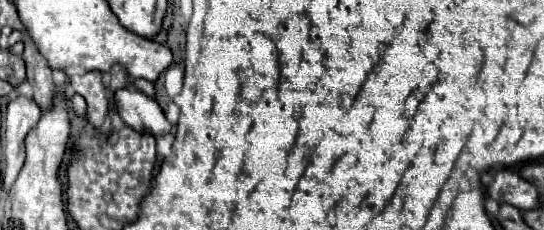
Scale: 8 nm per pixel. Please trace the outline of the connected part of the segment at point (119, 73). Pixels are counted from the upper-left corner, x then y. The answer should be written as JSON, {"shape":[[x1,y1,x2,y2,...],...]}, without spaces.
{"shape":[[113,66,111,68,109,92,115,92,117,88,125,88,125,86,127,86,127,74,125,74,125,70,121,70,121,66]]}

